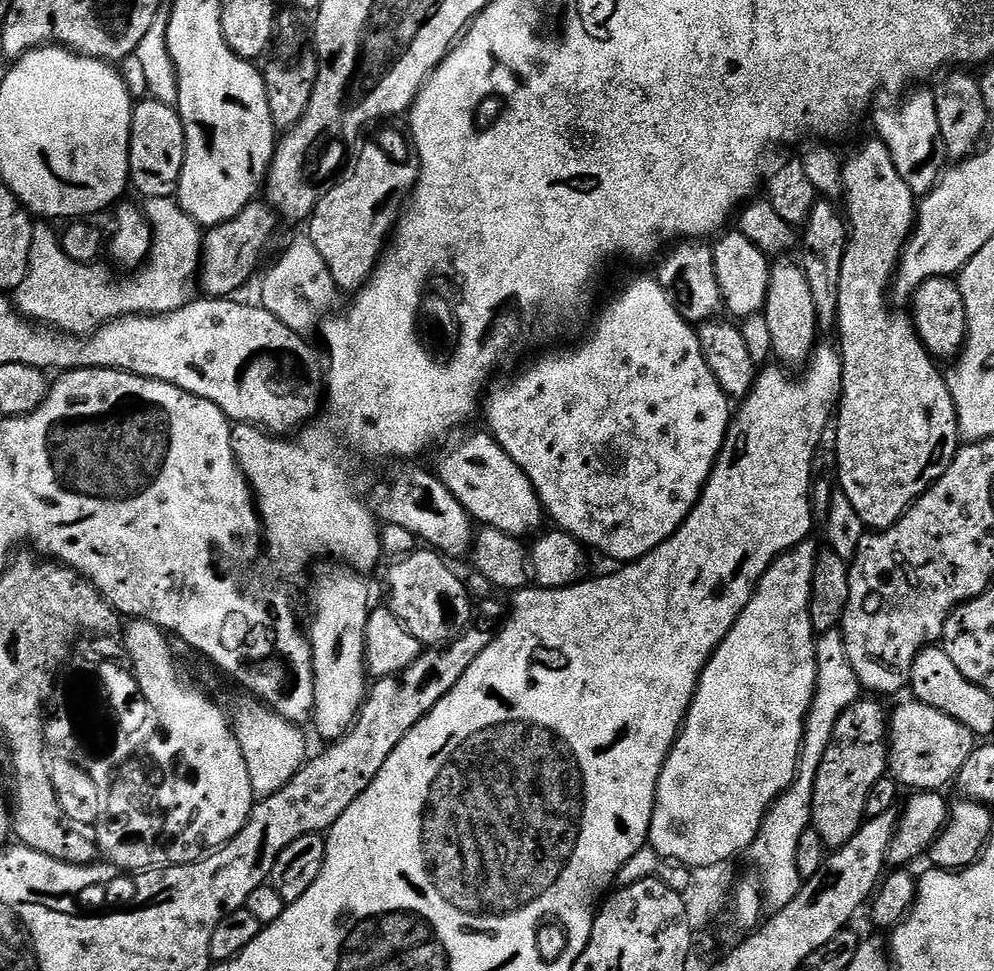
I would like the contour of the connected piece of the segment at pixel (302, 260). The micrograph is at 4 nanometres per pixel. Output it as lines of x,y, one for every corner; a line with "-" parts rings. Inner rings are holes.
300,234
288,244
288,249
280,256
280,261
263,273
264,281
260,284
259,303
278,322
290,326
290,330
301,334
309,334
323,325
326,317
336,304
338,289
330,270
326,266
326,258
318,254
318,246
308,235

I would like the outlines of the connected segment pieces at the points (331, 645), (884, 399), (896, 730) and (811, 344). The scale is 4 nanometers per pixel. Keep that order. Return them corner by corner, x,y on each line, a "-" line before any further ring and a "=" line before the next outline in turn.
329,564
319,572
312,590
312,604
316,613
312,616
312,665
314,666
314,710
311,723
316,724
316,732
324,742
335,742
352,727
364,697
370,687
370,676
364,663
364,639
366,622
370,611
368,604
368,584
363,575
355,569
340,564
=
871,138
852,157
843,161
844,166
844,195
842,197
843,207
846,209
846,220
850,225
850,235
848,245
844,251
842,258
842,279
838,285
838,310
836,311
836,326
838,329
838,337
840,336
840,344
838,343
838,351
840,359
844,362
844,373
842,374
842,390
844,395
840,398
838,411
834,416
834,432
836,428
836,464
840,467
840,484
838,480
839,491
846,494
846,498
850,498
850,506
854,506
854,510
858,510
858,518
862,518
865,529
883,530
894,526
894,522
898,522
898,518
902,518
902,514
909,508
913,502
917,500
921,494
927,490
931,484
938,482
938,478
942,478
942,474
946,474
946,470
950,466
950,462
954,462
956,453
962,447
962,437
960,435
960,427
956,421
956,407
952,401
952,395
948,389
948,382
943,371
936,369
937,361
929,355
927,349
924,348
923,342
916,332
913,321
907,315
894,316
888,310
888,300
890,304
890,289
892,281
896,274
896,267
900,265
900,256
904,252
904,247
908,245
908,238
912,235
912,229
916,227
916,210
918,207
917,197
913,196
910,186
906,186
906,182
902,182
898,169
894,167
894,158
890,158
890,150
886,150
886,146
879,138
=
908,698
905,704
900,704
896,709
891,709
890,712
890,743
888,746
888,767
890,769
891,779
895,780
897,785
908,787
908,790
915,790
917,792
935,792
937,790
944,790
948,783
955,781
960,775
962,766
966,766
966,762
970,758
970,754
978,746
977,737
972,735
970,730
966,730
966,726
962,726
954,718
950,718
950,714
942,714
942,710
934,710
934,706
926,706
921,700
915,698
=
780,258
771,265
770,286
762,314
766,318
770,338
774,342
773,357
789,369
800,370
812,359
812,353
817,347
818,325
810,282
806,282
806,274
800,268
799,263
792,261
791,264
790,261
791,259
788,258

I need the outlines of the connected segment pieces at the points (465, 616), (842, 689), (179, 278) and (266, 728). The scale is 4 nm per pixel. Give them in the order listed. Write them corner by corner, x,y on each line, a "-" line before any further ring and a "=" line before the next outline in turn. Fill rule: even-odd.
435,550
412,552
388,572
388,600
386,606
394,618
418,638
421,646
444,646
456,639
473,623
474,600
470,588
448,568
449,561
=
843,631
819,633
816,641
816,693
804,719
804,743
800,746
800,765
790,787
781,794
764,815
762,826
754,838
750,849
752,864
756,867
755,875
762,885
762,900
769,904
772,912
780,912
798,894
802,883
798,874
798,842
802,834
812,823
812,803
814,802
814,778
818,778
818,766
822,766
822,754
830,746
834,726
838,718
853,704
861,699
862,689
854,666
850,666
850,657
846,655
846,642
-
760,875
760,876
759,876
=
171,196
145,199
142,207
152,227
152,252
142,267
131,273
132,280
112,280
103,263
79,264
66,258
57,229
48,222
37,223
32,229
28,273
14,290
20,315
40,326
87,337
122,316
177,312
187,306
202,267
204,232
=
240,704
236,713
231,713
232,733
238,738
238,746
242,746
242,758
246,758
246,770
250,773
250,786
253,797
263,798
270,794
278,794
282,786
298,774
302,765
310,759
308,740
304,737
305,729
298,724
291,724
277,712
267,706
247,708

